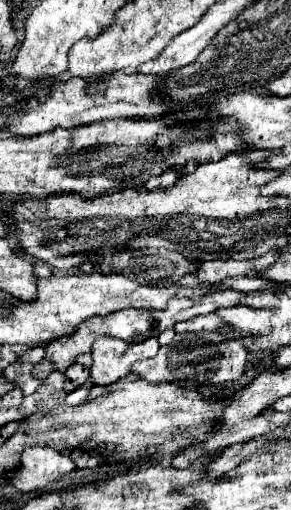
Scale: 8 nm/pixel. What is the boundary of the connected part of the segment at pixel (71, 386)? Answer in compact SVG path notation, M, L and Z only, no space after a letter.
M74 363L65 371L65 375L64 390L69 394L89 379L90 371L89 368Z

